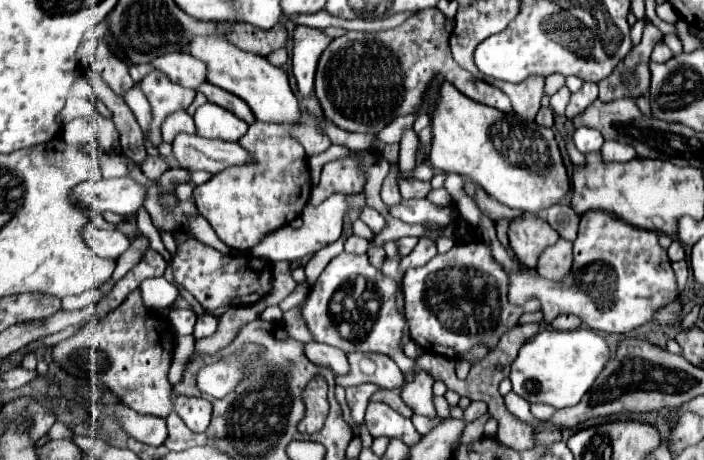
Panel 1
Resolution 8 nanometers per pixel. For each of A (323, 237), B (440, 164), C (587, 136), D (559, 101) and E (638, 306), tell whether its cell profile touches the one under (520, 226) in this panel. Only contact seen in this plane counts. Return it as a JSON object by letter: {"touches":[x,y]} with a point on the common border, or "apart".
{"A":"apart","B":{"touches":[534,213]},"C":"apart","D":"apart","E":{"touches":[527,267]}}

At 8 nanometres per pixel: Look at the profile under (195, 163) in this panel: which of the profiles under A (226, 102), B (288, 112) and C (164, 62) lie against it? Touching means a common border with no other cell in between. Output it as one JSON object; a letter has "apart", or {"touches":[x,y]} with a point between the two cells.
{"A":"apart","B":"apart","C":"apart"}

